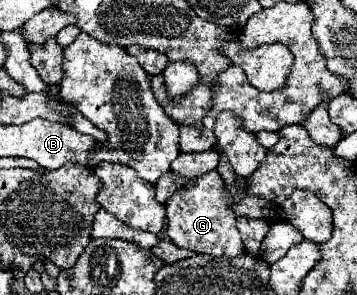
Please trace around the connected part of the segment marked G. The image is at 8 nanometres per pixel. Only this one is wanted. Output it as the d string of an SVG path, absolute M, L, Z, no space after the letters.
M208 171L192 183L192 187L184 187L170 195L164 203L166 207L166 235L176 247L190 249L194 253L208 253L208 255L228 255L238 257L244 253L244 245L240 241L236 229L236 217L232 215L230 197L224 191L224 181L216 171Z

